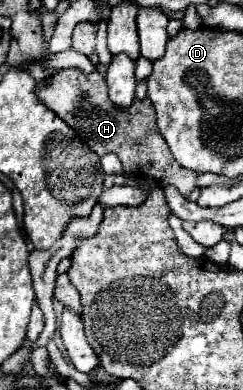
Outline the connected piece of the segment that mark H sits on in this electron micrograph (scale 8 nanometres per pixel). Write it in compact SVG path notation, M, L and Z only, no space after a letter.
M76 68L58 70L54 74L52 86L38 90L38 98L62 120L66 120L72 126L72 130L78 134L78 138L82 138L98 156L104 156L106 152L114 152L120 158L126 172L152 178L158 186L172 184L184 197L195 189L198 174L174 162L170 148L166 146L166 140L156 128L154 106L148 98L142 100L136 98L130 108L118 110L118 106L114 106L106 94L104 76L100 72L84 74Z

